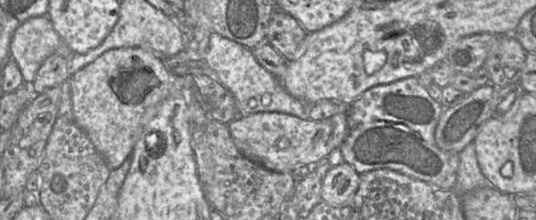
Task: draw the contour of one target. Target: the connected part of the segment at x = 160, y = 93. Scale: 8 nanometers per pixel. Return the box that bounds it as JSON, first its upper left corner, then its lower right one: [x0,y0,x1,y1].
[70,47,195,169]

